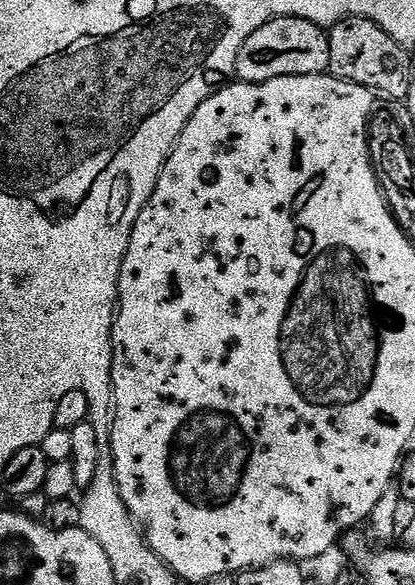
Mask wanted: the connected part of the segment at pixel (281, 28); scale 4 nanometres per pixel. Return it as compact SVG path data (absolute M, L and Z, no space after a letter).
M275 17L239 47L235 77L238 82L254 85L280 77L324 74L330 63L329 35L322 26L298 17Z

